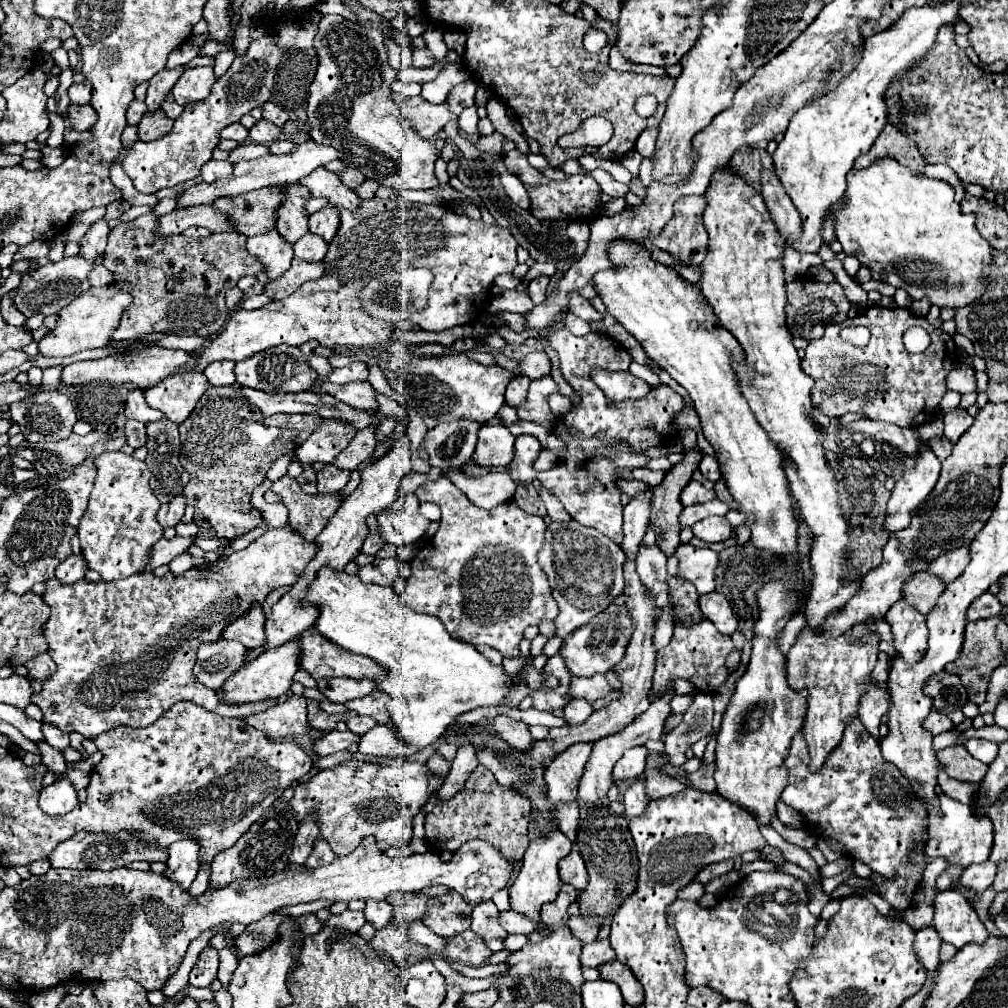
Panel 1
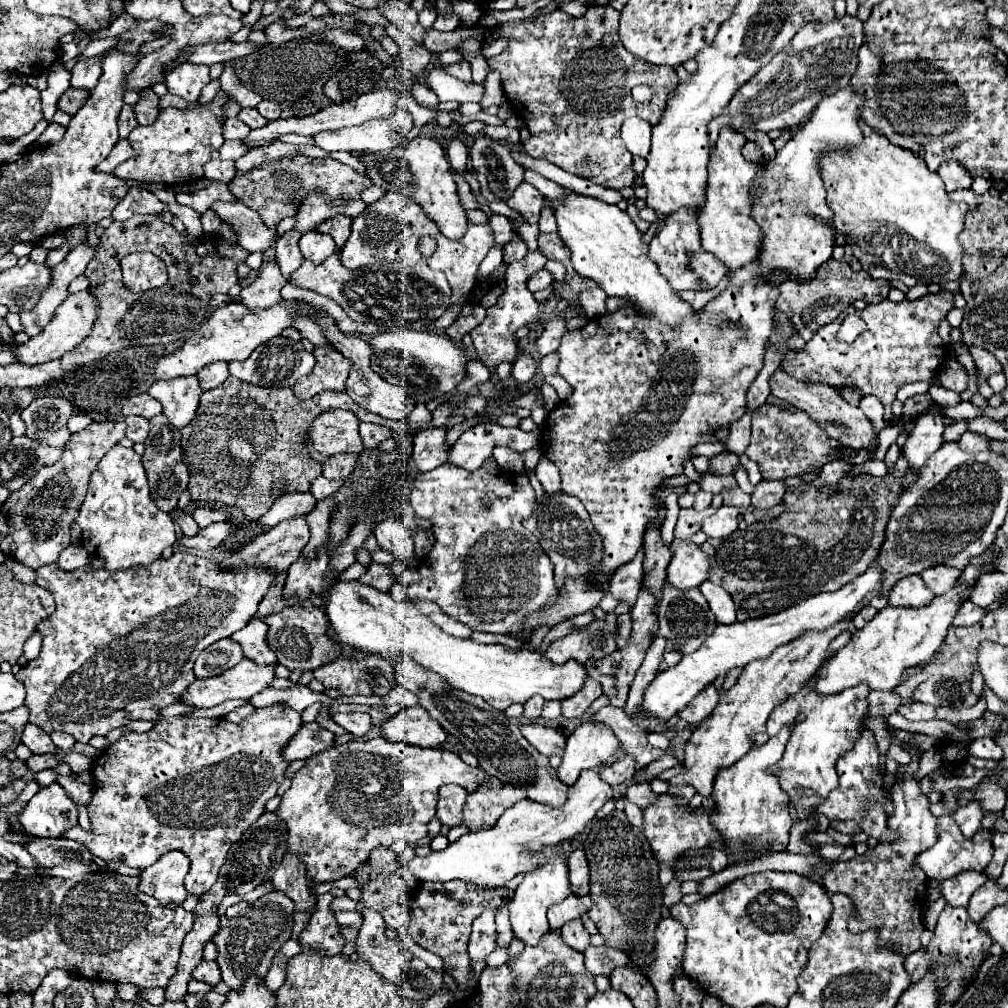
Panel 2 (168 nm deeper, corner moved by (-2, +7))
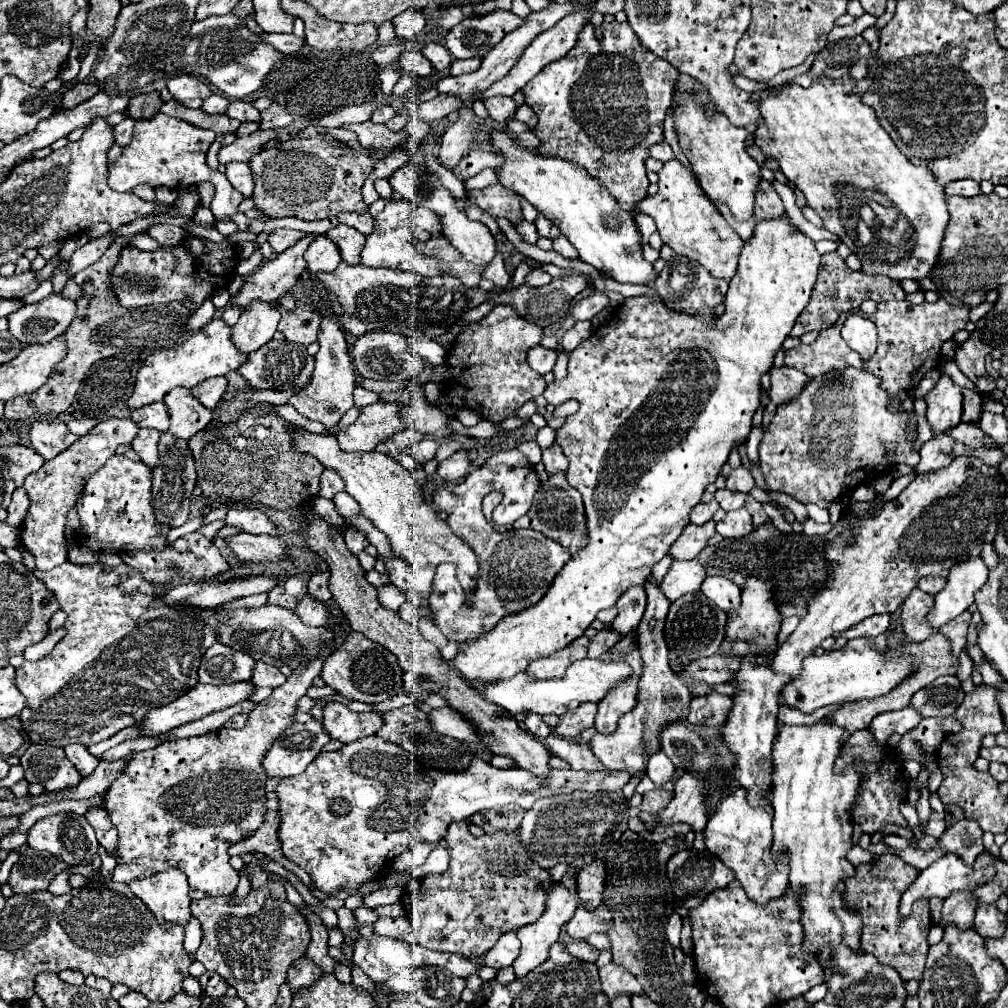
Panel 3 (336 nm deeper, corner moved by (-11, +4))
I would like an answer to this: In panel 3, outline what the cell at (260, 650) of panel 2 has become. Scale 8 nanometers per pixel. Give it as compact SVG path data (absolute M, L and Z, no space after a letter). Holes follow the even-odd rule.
M257 662L255 670L253 670L253 684L255 686L267 686L267 688L277 688L285 682L285 676L281 674L281 670L277 666L271 664L263 664Z

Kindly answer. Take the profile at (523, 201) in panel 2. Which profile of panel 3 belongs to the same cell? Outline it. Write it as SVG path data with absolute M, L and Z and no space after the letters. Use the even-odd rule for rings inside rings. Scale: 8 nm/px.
M539 216L539 218L535 220L535 226L537 226L537 230L539 230L539 236L551 238L551 240L555 240L555 238L559 236L559 228L555 228L555 224L553 224L551 220L547 220L545 216Z

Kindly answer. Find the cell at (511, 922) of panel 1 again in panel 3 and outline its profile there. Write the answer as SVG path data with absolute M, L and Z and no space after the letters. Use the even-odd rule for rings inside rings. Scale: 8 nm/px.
M507 932L505 936L499 938L495 948L491 948L487 954L479 956L483 960L483 966L491 966L495 970L511 966L513 960L519 956L519 938L515 932Z

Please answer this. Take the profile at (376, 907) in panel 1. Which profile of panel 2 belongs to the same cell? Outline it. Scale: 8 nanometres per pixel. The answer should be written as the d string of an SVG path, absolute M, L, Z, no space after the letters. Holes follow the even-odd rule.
M366 907L362 915L364 915L364 925L360 927L356 939L358 957L368 961L372 969L378 971L390 983L402 985L404 977L402 973L394 973L394 969L398 969L398 965L406 965L408 951L404 947L398 947L396 941L386 939L384 935L386 927L380 911Z

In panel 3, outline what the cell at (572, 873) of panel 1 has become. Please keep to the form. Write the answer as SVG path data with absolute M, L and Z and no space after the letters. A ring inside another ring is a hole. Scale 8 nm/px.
M603 862L587 864L577 876L577 896L583 908L595 910L603 900L605 888L605 866Z

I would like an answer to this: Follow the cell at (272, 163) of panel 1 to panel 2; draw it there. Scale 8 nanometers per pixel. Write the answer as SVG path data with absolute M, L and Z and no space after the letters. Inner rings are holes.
M400 109L390 119L366 121L342 131L322 131L312 139L326 151L384 151L396 147L412 129L412 115Z

